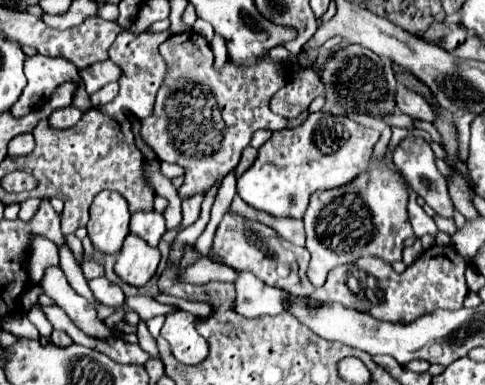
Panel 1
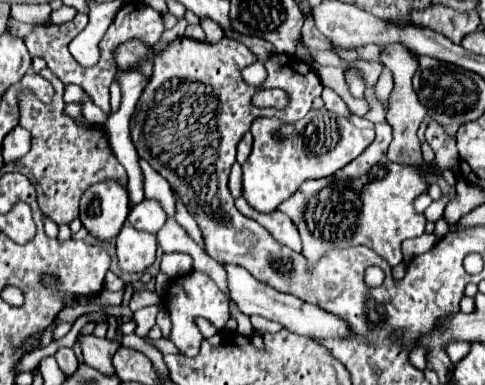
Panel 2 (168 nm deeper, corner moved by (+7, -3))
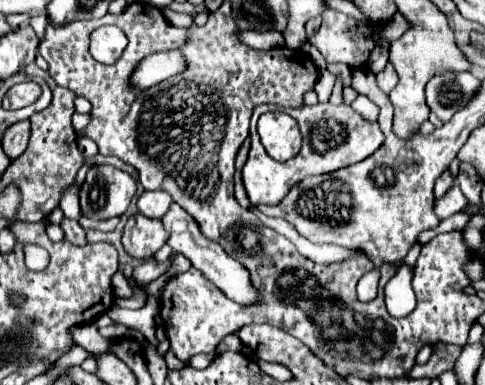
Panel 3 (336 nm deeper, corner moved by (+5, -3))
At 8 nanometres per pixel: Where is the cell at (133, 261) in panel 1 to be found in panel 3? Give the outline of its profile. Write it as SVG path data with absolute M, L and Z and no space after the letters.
M141 213L129 217L123 229L123 247L135 259L151 259L165 245L167 231L159 219L149 219Z

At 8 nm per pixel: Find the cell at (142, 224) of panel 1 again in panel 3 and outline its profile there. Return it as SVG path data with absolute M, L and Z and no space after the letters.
M145 191L137 201L137 209L149 219L161 219L169 211L171 203L173 199L167 191Z

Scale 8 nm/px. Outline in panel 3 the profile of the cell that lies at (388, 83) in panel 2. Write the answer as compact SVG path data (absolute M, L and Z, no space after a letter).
M387 63L387 67L381 73L377 73L377 83L379 83L383 93L389 93L397 85L397 73L395 73L395 69L389 63Z

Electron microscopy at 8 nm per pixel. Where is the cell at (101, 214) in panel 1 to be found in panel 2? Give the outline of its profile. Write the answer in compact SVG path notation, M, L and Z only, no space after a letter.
M117 179L91 185L81 197L79 219L97 239L117 237L127 219L129 193Z

